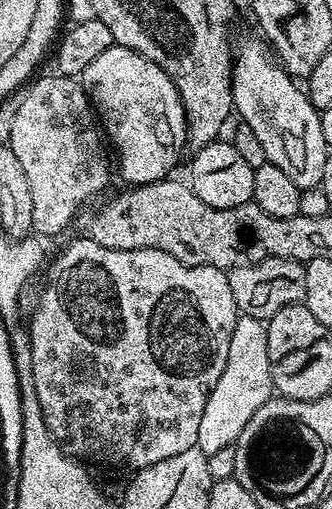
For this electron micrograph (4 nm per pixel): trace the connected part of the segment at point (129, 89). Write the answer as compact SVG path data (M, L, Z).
M115 44L84 69L79 81L114 146L115 164L125 183L164 181L177 162L177 150L183 150L188 141L185 109L170 77L134 50Z

